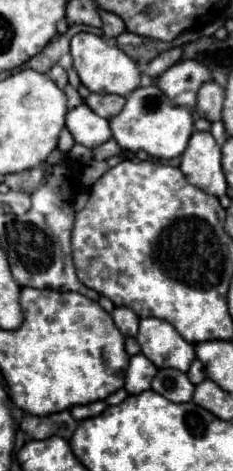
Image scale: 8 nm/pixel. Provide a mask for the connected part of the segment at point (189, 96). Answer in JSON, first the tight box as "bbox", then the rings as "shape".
{"bbox":[158,61,210,109],"shape":[[[182,61],[172,65],[158,81],[160,89],[176,101],[176,105],[188,105],[188,109],[194,109],[196,105],[196,91],[204,81],[210,81],[210,71],[198,63],[198,61]]]}

